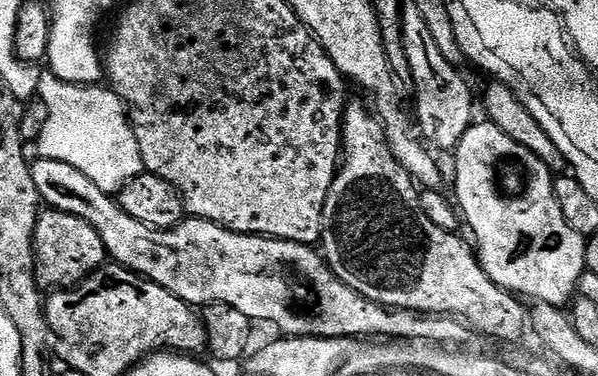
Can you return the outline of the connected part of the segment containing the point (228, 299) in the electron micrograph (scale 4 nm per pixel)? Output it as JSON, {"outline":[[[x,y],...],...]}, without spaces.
{"outline":[[[41,158],[35,159],[30,166],[32,174],[32,182],[36,182],[36,190],[38,191],[39,201],[43,205],[49,206],[56,211],[62,211],[64,214],[75,215],[76,218],[82,218],[90,223],[100,234],[103,239],[103,244],[106,247],[107,257],[117,267],[127,268],[129,272],[134,272],[138,276],[142,276],[146,280],[156,282],[160,286],[164,286],[164,290],[168,290],[172,294],[176,294],[176,298],[180,298],[184,303],[191,306],[209,306],[212,304],[223,304],[224,306],[236,306],[236,310],[240,310],[240,314],[244,314],[251,322],[263,320],[266,324],[275,324],[279,328],[283,337],[289,338],[292,336],[323,336],[329,340],[350,340],[354,336],[382,336],[378,338],[389,338],[390,340],[405,340],[407,342],[421,342],[429,346],[468,346],[476,339],[475,333],[472,331],[469,324],[463,322],[456,316],[450,315],[426,315],[412,310],[386,308],[384,305],[370,301],[366,297],[362,297],[356,290],[350,289],[348,285],[340,280],[326,263],[323,253],[315,250],[308,244],[297,244],[291,240],[277,240],[271,236],[249,236],[243,232],[233,232],[227,228],[222,228],[219,224],[212,223],[211,220],[199,220],[197,218],[183,219],[181,224],[177,224],[174,228],[153,228],[144,222],[136,222],[136,218],[132,218],[132,214],[124,214],[124,210],[119,206],[117,199],[111,193],[100,190],[92,182],[92,178],[87,178],[81,170],[76,170],[76,166],[68,166],[68,162],[56,162],[55,160],[44,160]]]}

